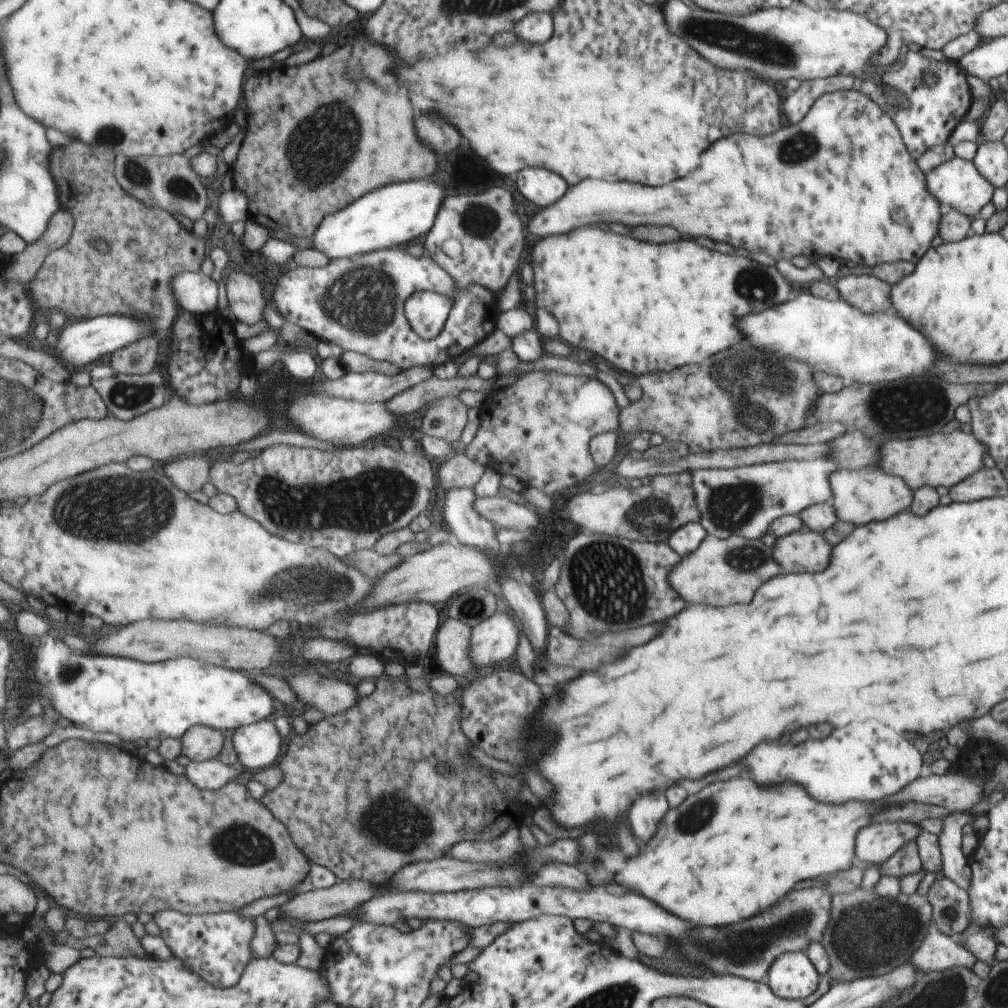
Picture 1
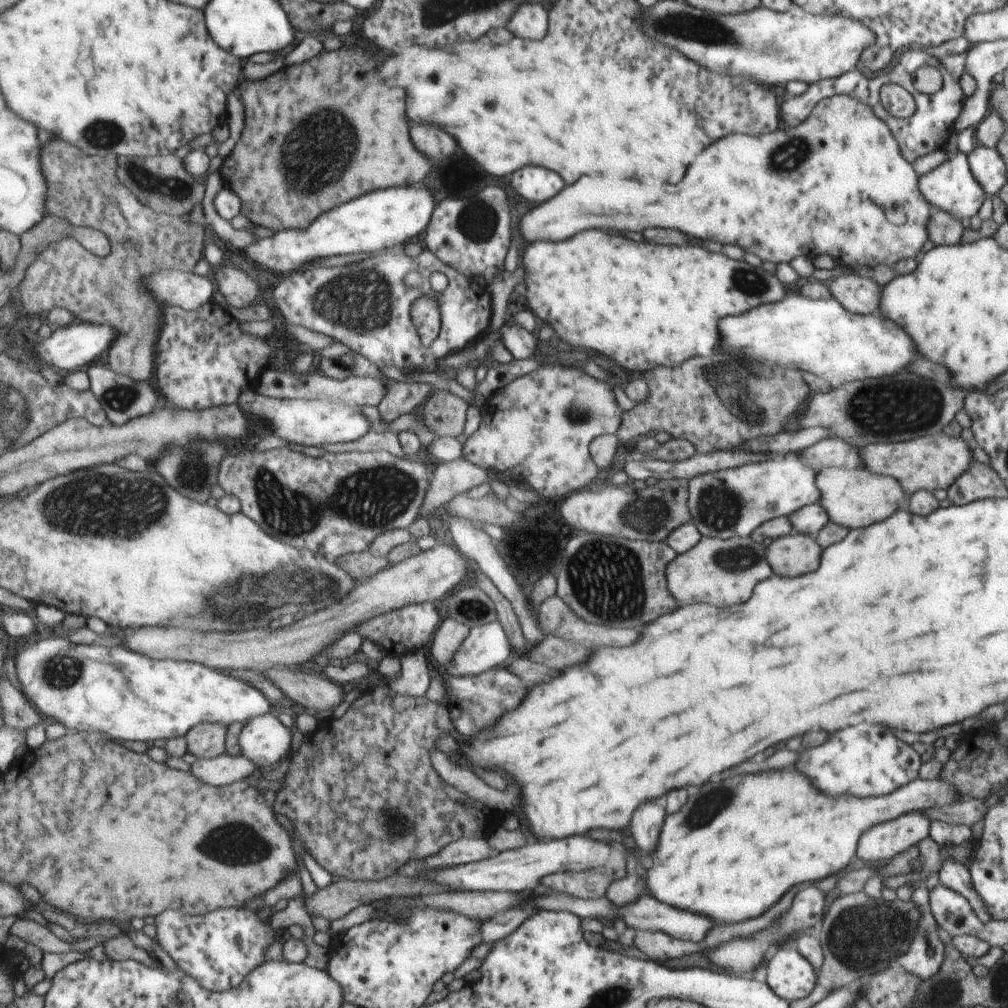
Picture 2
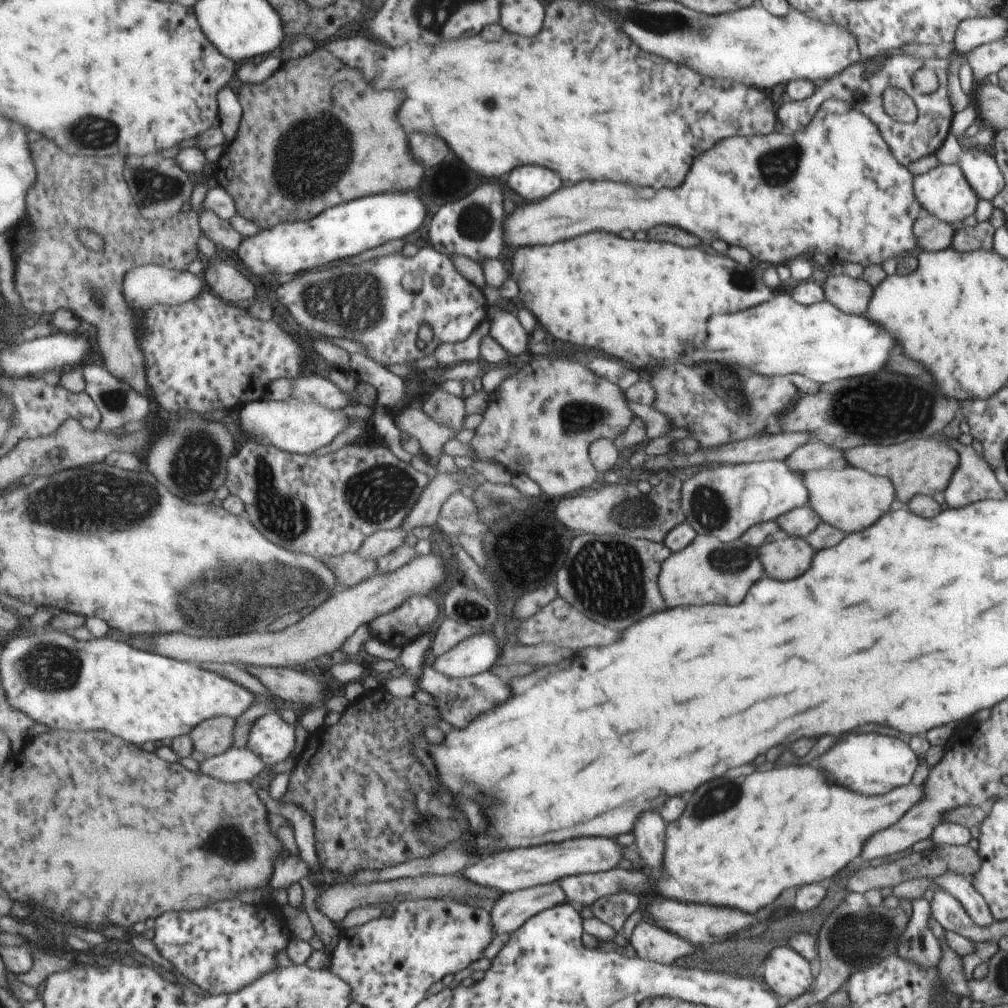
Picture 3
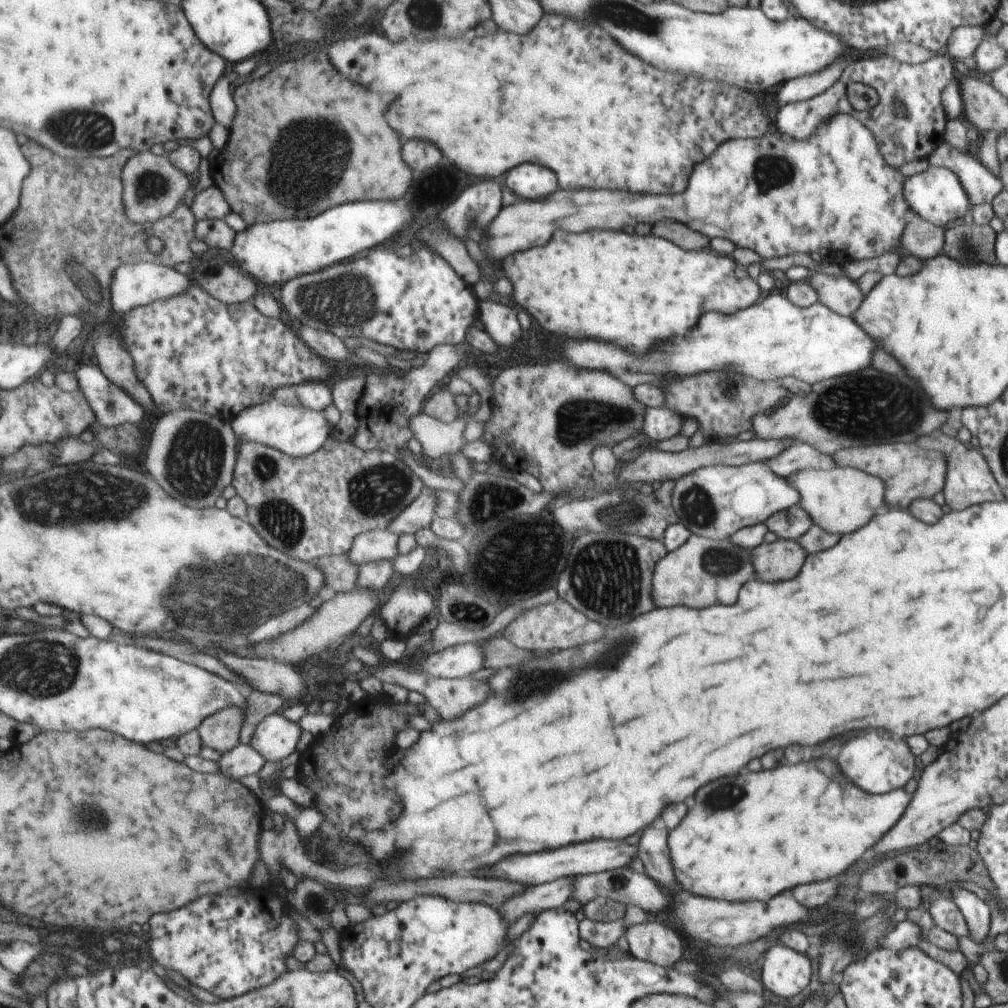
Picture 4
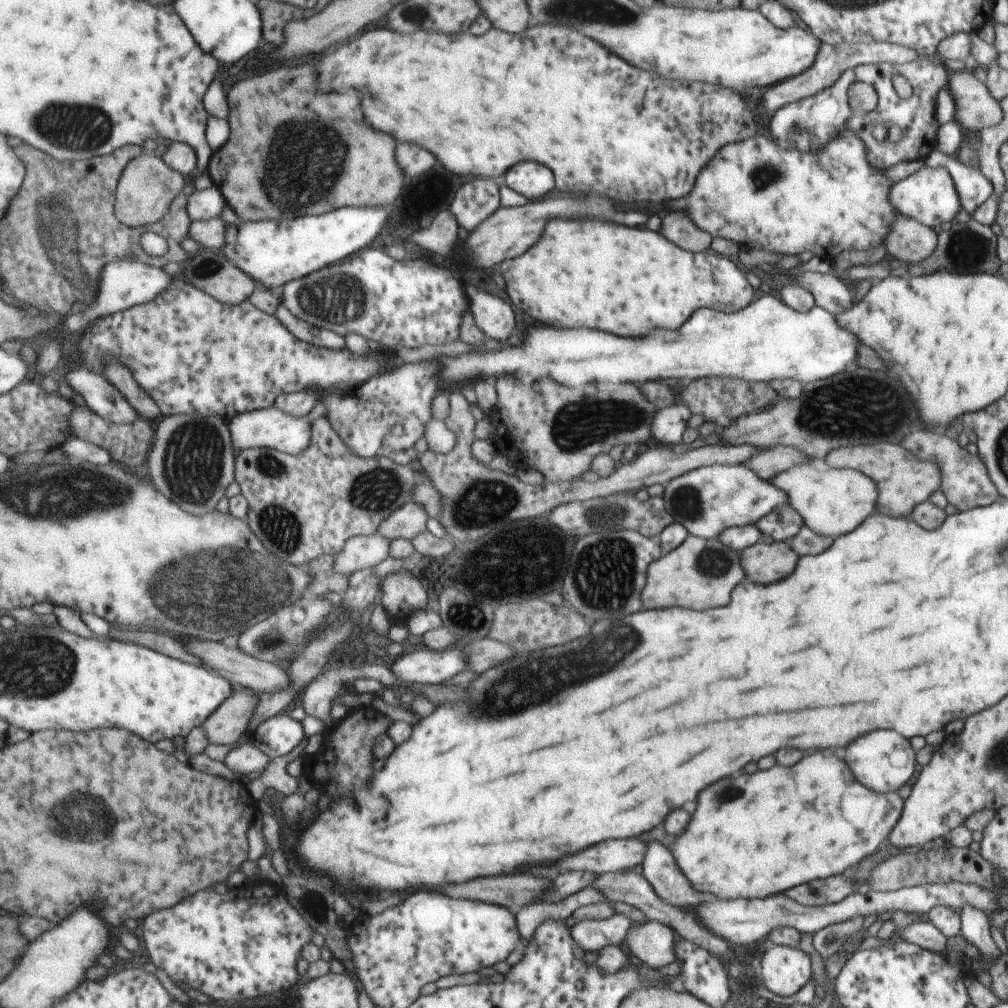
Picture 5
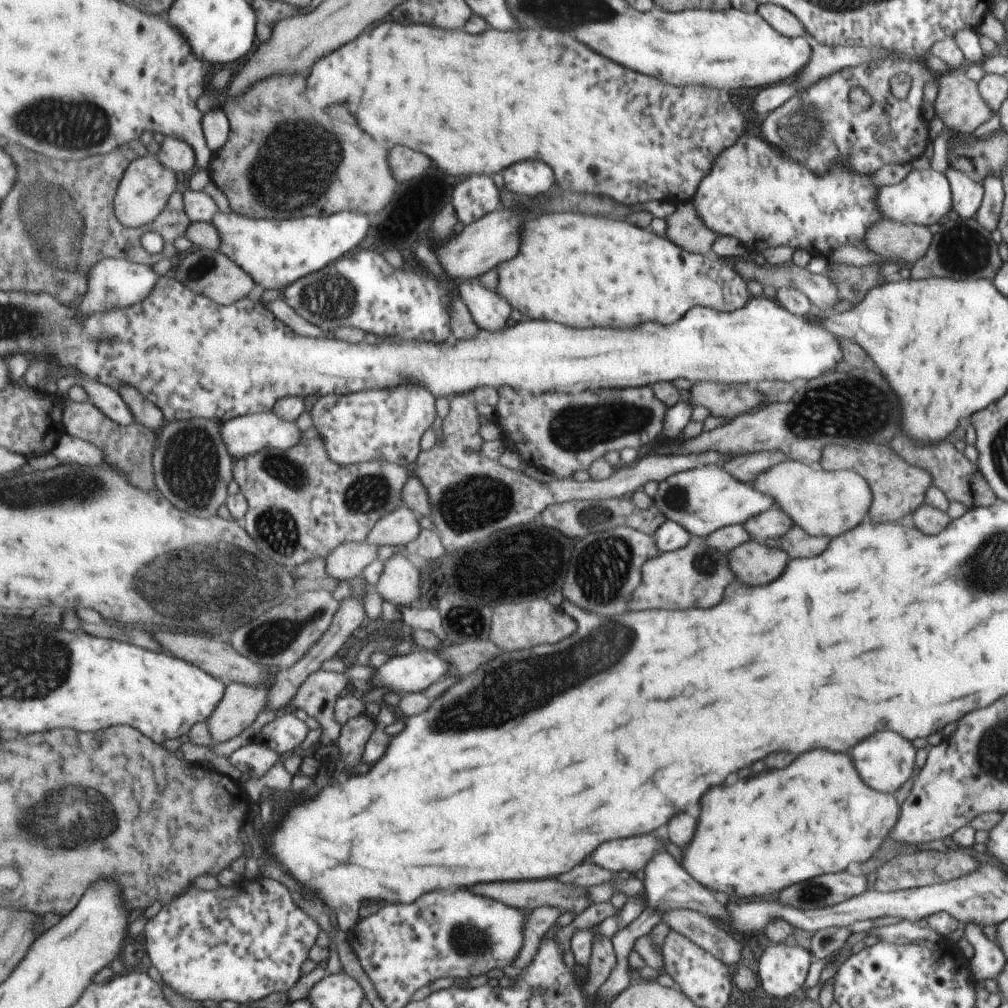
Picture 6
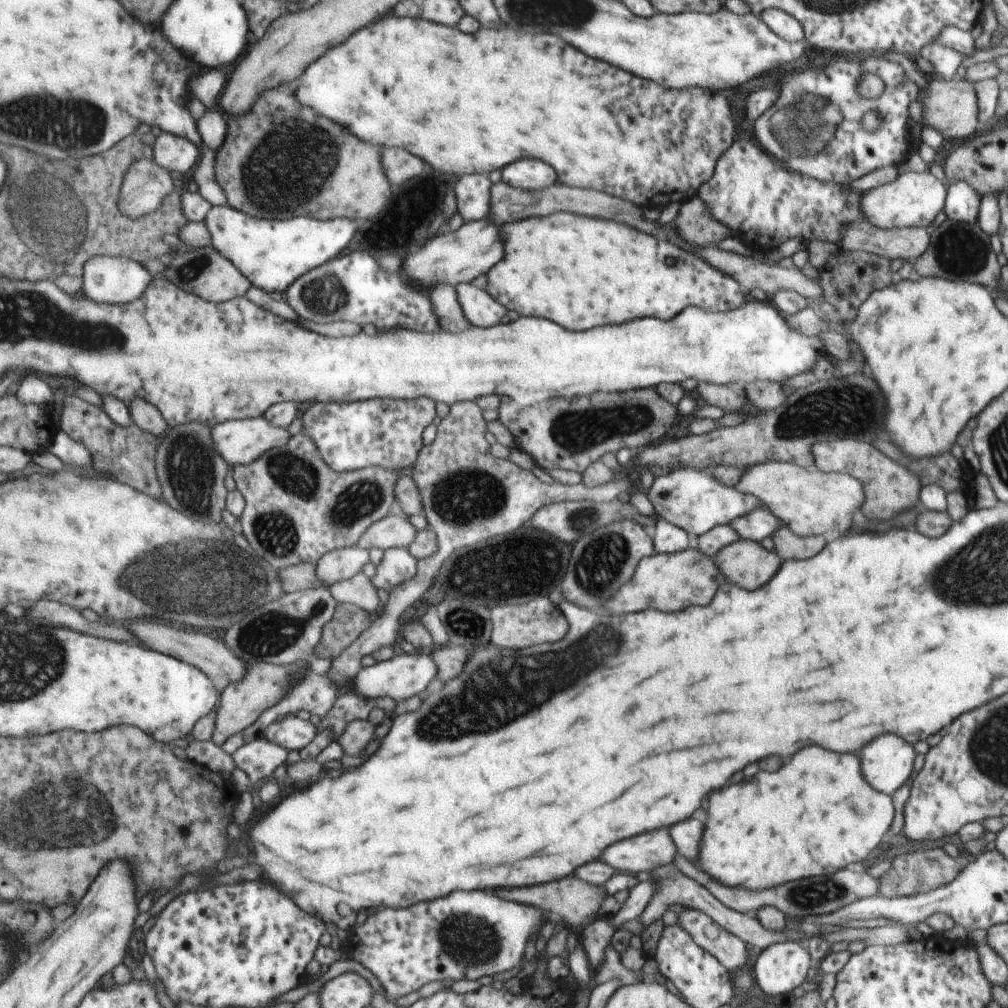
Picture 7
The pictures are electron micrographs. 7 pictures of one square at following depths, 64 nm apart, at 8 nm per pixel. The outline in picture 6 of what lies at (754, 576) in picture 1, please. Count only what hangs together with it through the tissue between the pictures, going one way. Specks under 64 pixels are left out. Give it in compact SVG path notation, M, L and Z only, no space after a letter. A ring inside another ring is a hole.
M690 540L684 548L659 553L643 565L643 580L638 584L640 592L632 598L632 610L648 608L712 608L722 602L724 590L736 579L728 566L728 555L710 548L705 540Z

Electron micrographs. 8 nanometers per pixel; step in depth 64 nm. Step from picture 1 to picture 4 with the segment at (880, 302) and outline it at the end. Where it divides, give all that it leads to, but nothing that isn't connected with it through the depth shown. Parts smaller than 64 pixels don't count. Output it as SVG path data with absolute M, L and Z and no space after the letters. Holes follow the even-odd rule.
M811 272L808 276L808 284L816 290L818 302L832 312L842 316L850 316L860 308L864 294L860 286L847 276L829 276L823 273Z

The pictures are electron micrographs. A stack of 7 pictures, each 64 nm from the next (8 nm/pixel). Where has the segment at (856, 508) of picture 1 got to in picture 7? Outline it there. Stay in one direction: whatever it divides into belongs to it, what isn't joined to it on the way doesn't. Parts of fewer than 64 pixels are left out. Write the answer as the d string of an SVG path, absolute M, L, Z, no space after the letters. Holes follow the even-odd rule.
M766 461L755 464L742 472L736 490L756 496L762 507L770 510L780 522L794 534L807 537L821 536L825 539L836 538L848 533L857 518L860 506L866 500L864 485L856 477L838 471L820 472L814 466L801 467L797 464L780 461Z

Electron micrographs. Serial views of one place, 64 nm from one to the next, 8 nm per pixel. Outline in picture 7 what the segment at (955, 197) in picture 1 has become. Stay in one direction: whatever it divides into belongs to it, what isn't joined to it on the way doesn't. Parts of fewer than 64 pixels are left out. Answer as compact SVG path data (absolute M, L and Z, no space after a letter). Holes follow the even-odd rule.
M926 170L922 173L903 171L894 182L866 190L860 198L864 221L874 228L918 227L928 228L936 220L938 212L944 211L949 187Z

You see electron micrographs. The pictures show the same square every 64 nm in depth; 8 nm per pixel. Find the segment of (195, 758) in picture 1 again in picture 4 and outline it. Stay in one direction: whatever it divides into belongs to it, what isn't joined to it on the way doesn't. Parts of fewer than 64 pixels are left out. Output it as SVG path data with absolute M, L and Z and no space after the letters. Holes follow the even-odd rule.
M248 704L244 708L234 706L207 718L199 728L204 746L227 753L240 745L243 742L242 729L248 716L246 710Z

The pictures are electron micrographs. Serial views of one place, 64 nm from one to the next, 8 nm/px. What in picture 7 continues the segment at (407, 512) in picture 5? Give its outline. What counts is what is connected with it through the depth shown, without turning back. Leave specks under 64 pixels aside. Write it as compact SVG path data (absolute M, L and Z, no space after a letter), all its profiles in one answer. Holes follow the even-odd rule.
M404 512L386 515L366 529L361 538L358 538L356 548L380 548L384 551L394 547L408 548L417 533L408 518Z

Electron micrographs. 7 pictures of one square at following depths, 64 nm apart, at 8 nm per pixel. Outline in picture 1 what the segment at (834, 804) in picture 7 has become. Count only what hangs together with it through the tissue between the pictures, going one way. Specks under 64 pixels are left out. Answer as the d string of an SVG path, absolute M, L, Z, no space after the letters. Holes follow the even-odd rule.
M955 768L940 776L927 774L920 777L900 792L879 802L850 802L840 806L816 802L804 792L804 788L798 788L796 784L788 784L788 788L764 790L752 784L748 778L732 778L724 782L720 780L696 794L690 794L678 808L670 808L662 818L656 836L642 848L638 856L626 859L624 868L613 875L613 880L628 888L628 891L662 904L666 910L674 912L694 926L732 924L746 920L762 910L770 910L800 880L818 876L826 878L830 872L849 869L854 862L854 838L863 828L870 826L872 818L878 816L890 802L920 802L937 805L948 811L964 812L982 800L982 782L976 780L970 772L960 772Z

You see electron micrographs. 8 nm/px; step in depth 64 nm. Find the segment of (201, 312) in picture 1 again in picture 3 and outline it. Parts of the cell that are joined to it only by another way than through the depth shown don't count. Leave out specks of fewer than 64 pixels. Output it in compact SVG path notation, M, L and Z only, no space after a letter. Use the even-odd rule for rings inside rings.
M150 264L137 266L124 276L124 294L128 298L128 304L139 312L154 308L158 304L188 304L194 298L198 298L206 288L210 288L206 278L202 274L192 274L180 268L168 267L162 264Z

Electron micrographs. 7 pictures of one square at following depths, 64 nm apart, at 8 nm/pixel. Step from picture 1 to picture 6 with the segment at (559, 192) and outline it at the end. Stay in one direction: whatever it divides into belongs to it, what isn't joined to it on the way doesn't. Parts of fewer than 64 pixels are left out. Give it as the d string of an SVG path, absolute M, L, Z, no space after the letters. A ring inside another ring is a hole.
M526 160L508 168L508 172L504 172L504 180L506 180L508 190L516 194L540 196L552 188L554 174L550 166L546 166L544 162Z

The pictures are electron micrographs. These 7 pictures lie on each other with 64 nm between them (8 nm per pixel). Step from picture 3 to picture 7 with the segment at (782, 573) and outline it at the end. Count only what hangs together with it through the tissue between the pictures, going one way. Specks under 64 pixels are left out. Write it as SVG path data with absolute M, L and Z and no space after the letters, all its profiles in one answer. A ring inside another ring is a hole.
M741 538L720 548L712 558L726 581L752 590L764 586L782 564L776 551L768 552L759 542Z

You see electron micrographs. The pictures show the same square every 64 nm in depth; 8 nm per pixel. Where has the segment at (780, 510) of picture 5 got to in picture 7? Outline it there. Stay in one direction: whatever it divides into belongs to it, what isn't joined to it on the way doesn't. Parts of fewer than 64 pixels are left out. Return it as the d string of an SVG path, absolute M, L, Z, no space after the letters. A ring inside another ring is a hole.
M766 507L754 508L752 512L732 520L731 524L738 536L741 539L753 540L756 542L765 542L770 537L770 534L774 534L776 526L781 524L780 520L776 516L770 514L770 510L766 510Z

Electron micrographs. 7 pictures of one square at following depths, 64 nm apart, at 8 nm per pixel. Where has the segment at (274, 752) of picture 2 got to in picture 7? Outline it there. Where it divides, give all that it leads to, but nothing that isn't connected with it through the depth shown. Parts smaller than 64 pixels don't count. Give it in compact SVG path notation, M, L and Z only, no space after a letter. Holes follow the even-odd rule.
M290 715L272 724L265 736L288 750L300 751L308 746L318 733L320 731L310 719L304 720L300 716Z

